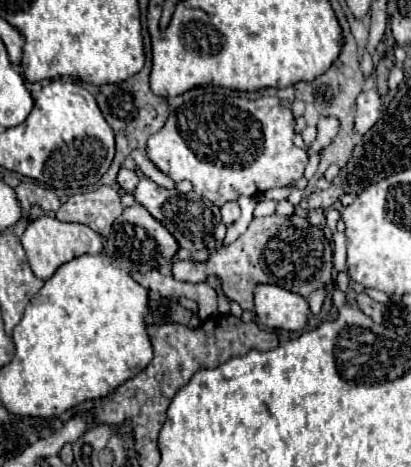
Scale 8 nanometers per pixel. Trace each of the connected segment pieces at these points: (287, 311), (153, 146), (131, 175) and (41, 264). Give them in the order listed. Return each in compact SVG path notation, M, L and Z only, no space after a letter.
M266 284L254 290L254 312L264 326L288 332L302 330L310 314L306 298Z
M198 88L194 90L192 98L184 100L184 104L170 114L164 128L148 140L148 158L174 182L188 180L194 186L196 194L216 206L224 206L226 202L236 202L240 196L260 196L266 190L282 188L300 180L308 164L308 154L296 148L292 140L294 116L290 110L290 102L274 96L248 100Z
M120 168L120 172L118 172L118 186L124 190L124 192L128 192L128 194L132 194L134 192L134 188L138 186L138 174L134 172L134 170L126 170L126 168Z
M40 216L26 228L26 232L22 236L22 246L26 250L26 256L28 256L28 262L30 262L30 268L34 270L34 274L40 280L48 280L54 276L54 272L62 264L66 264L82 254L100 254L102 238L84 224L68 224L68 222L60 222L52 216Z

